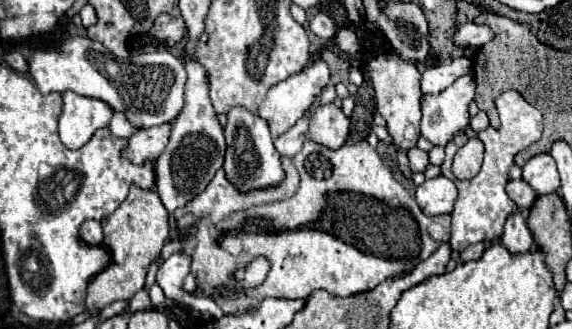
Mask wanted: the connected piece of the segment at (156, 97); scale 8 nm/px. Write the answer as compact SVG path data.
M67 37L47 45L33 47L27 59L29 73L39 91L49 95L53 91L75 91L79 95L95 97L109 103L115 111L123 111L133 127L149 129L173 121L183 107L185 67L181 59L169 51L141 53L131 59L115 59L109 49L89 37Z

